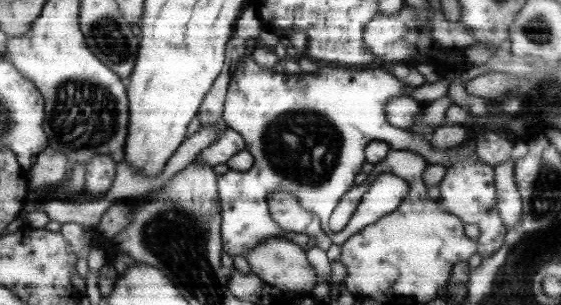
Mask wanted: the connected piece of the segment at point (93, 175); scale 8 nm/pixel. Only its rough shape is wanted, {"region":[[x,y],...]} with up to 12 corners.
{"region":[[110,155],[88,159],[81,193],[105,196],[116,179]]}

